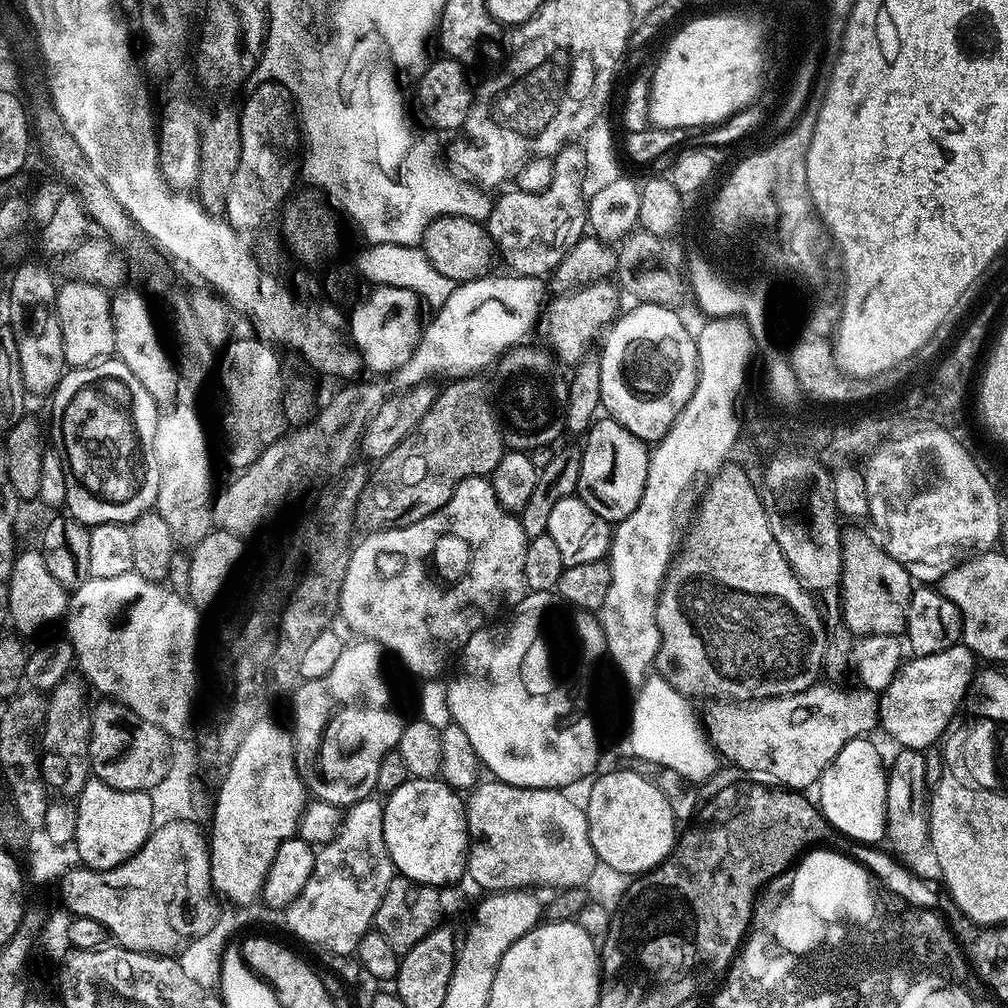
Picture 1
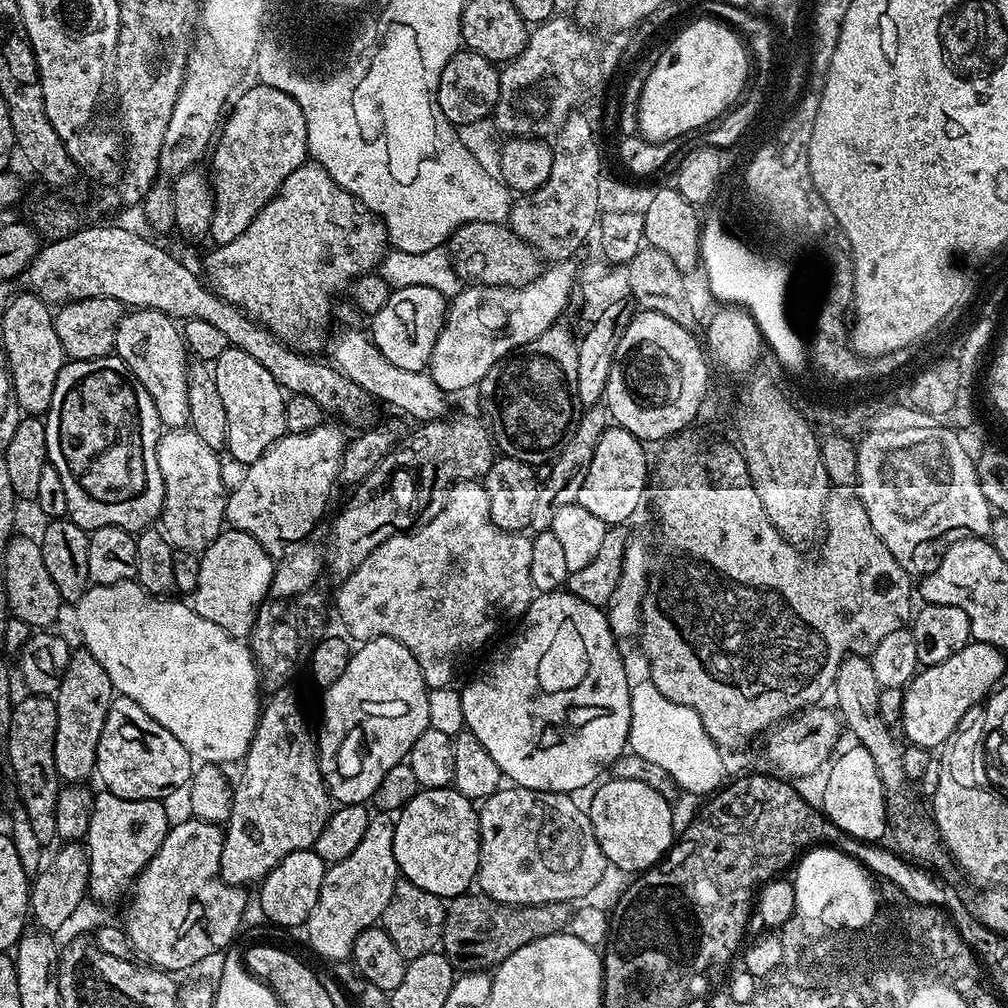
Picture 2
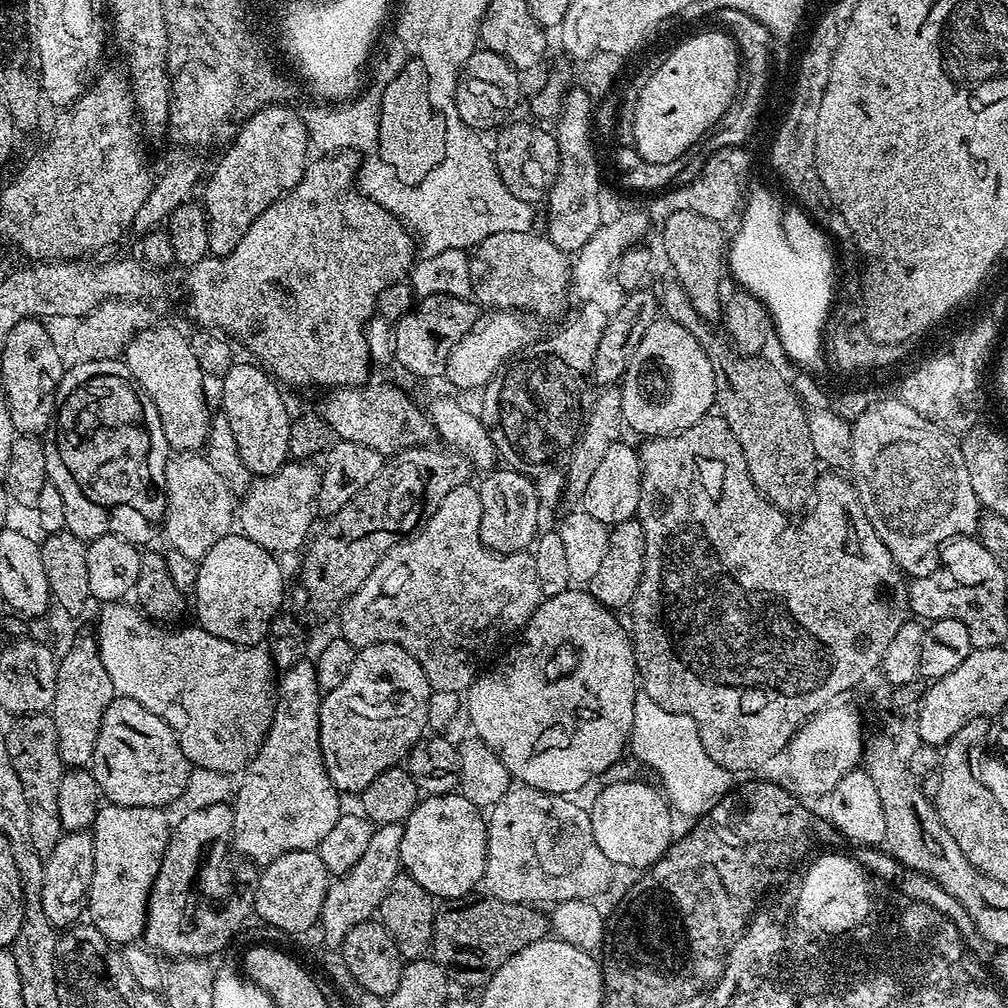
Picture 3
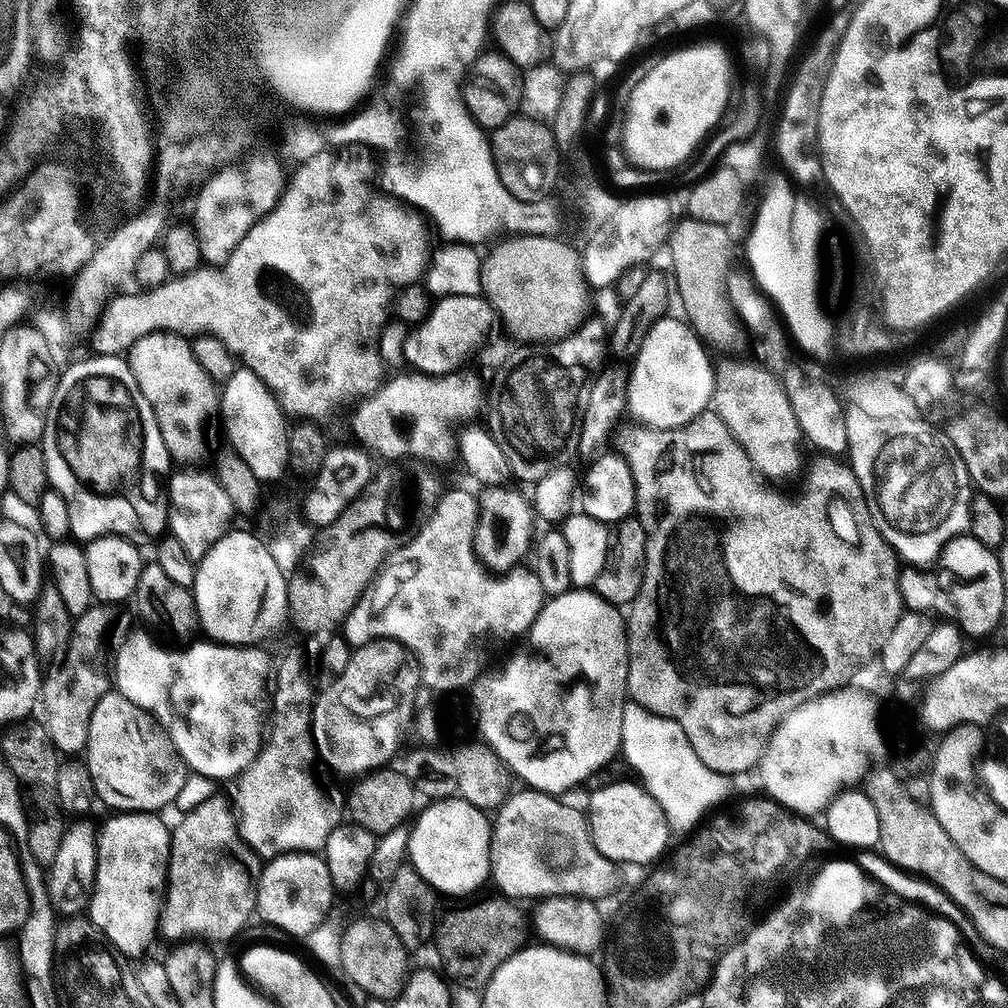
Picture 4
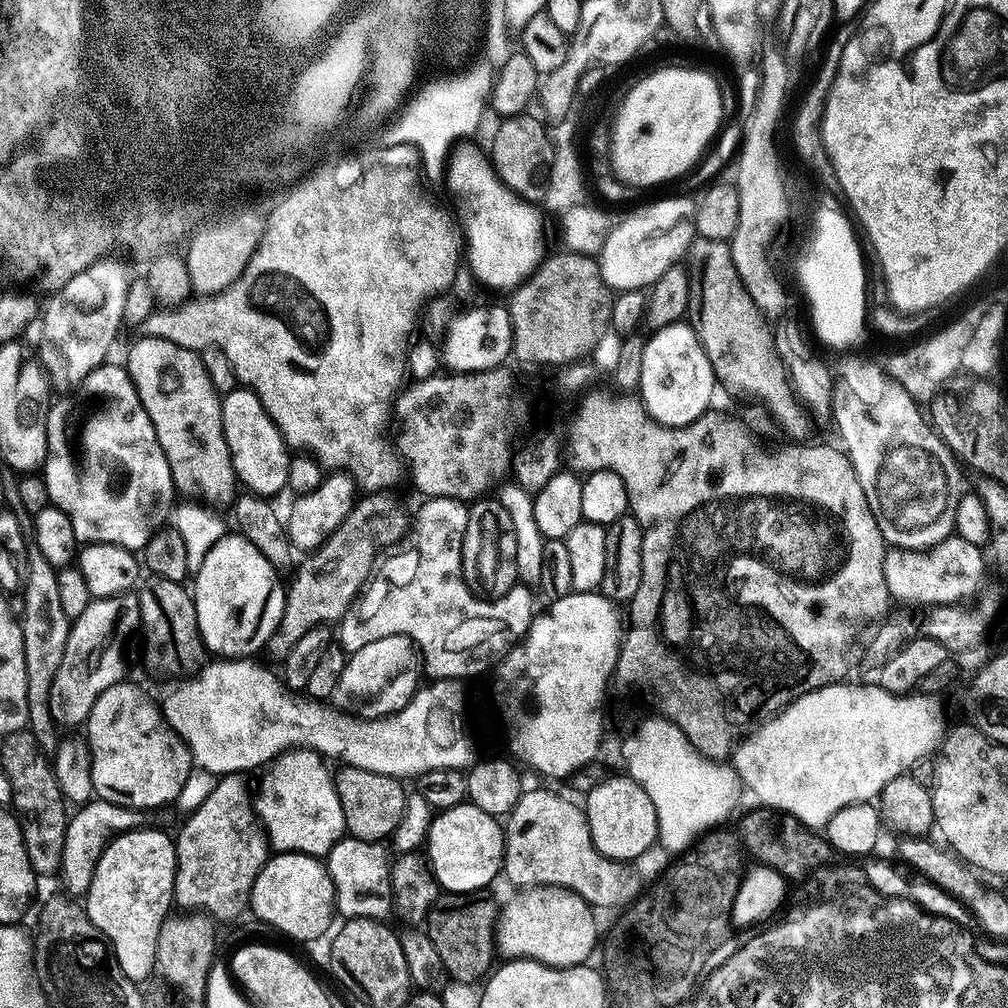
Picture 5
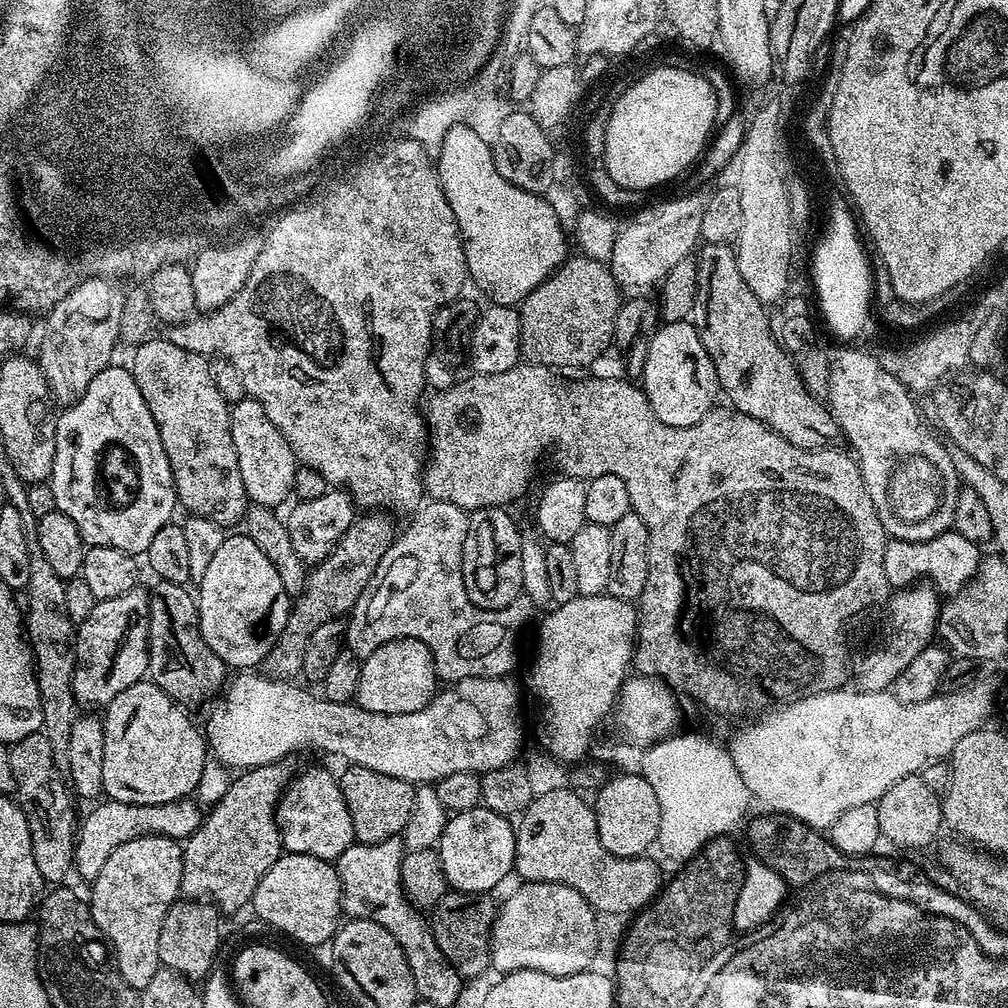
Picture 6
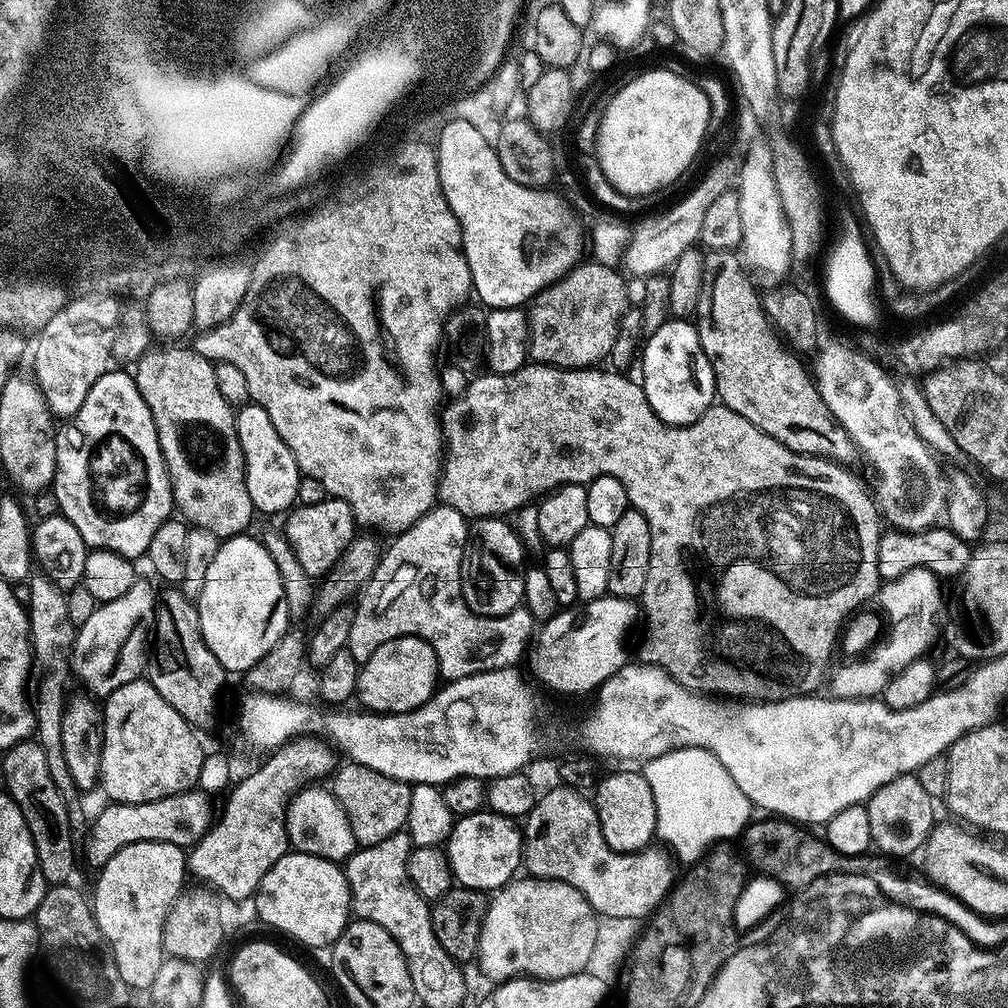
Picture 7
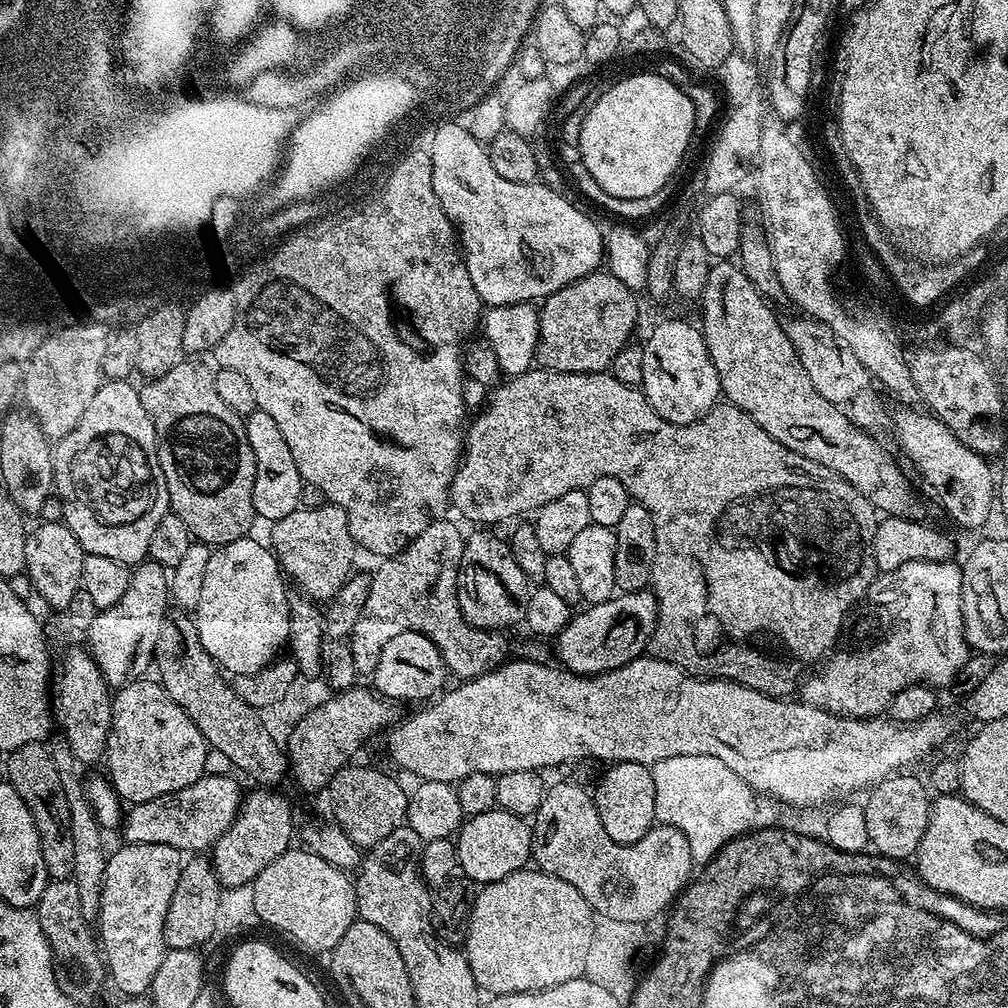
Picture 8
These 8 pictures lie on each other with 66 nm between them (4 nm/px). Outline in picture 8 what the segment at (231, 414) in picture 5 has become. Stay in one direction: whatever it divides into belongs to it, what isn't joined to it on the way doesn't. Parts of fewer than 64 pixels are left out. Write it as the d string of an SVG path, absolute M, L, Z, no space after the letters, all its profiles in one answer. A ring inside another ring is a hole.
M254 411L244 420L246 438L250 442L250 450L254 450L254 462L256 463L256 481L254 482L254 510L262 521L275 522L286 518L286 514L294 514L294 510L300 507L300 495L304 489L304 480L298 474L298 466L294 462L294 454L290 454L290 446L286 446L286 438L282 438L282 430L278 430L278 422L270 418L270 414L262 411Z

